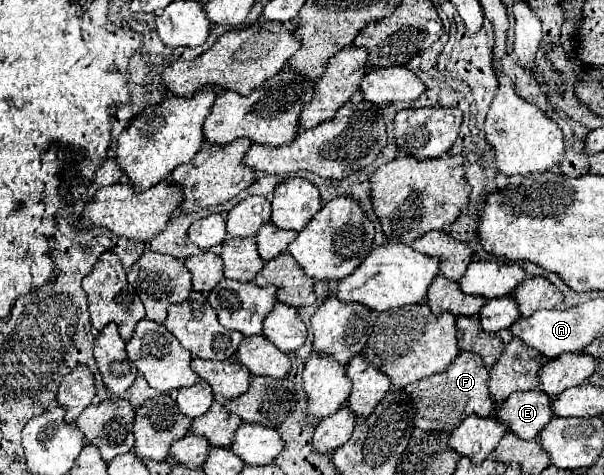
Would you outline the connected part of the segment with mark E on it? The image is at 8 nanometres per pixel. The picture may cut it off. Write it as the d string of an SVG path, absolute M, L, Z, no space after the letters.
M541 390L511 394L497 410L497 416L507 422L509 430L523 440L533 440L553 420L553 396Z

